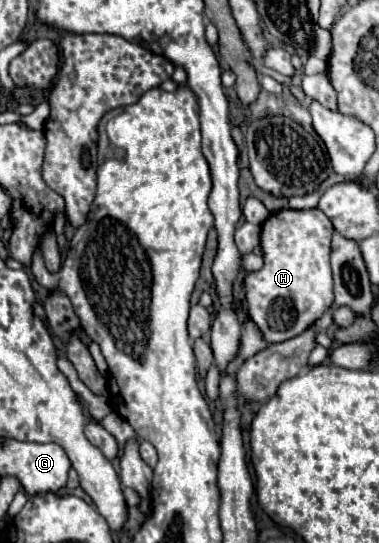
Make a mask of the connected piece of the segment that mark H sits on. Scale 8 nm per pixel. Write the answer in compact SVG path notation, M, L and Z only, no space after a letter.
M318 207L306 211L280 209L262 223L260 247L264 267L260 271L246 273L242 287L246 313L262 331L266 343L280 343L300 335L332 307L332 233L334 227L330 219Z

